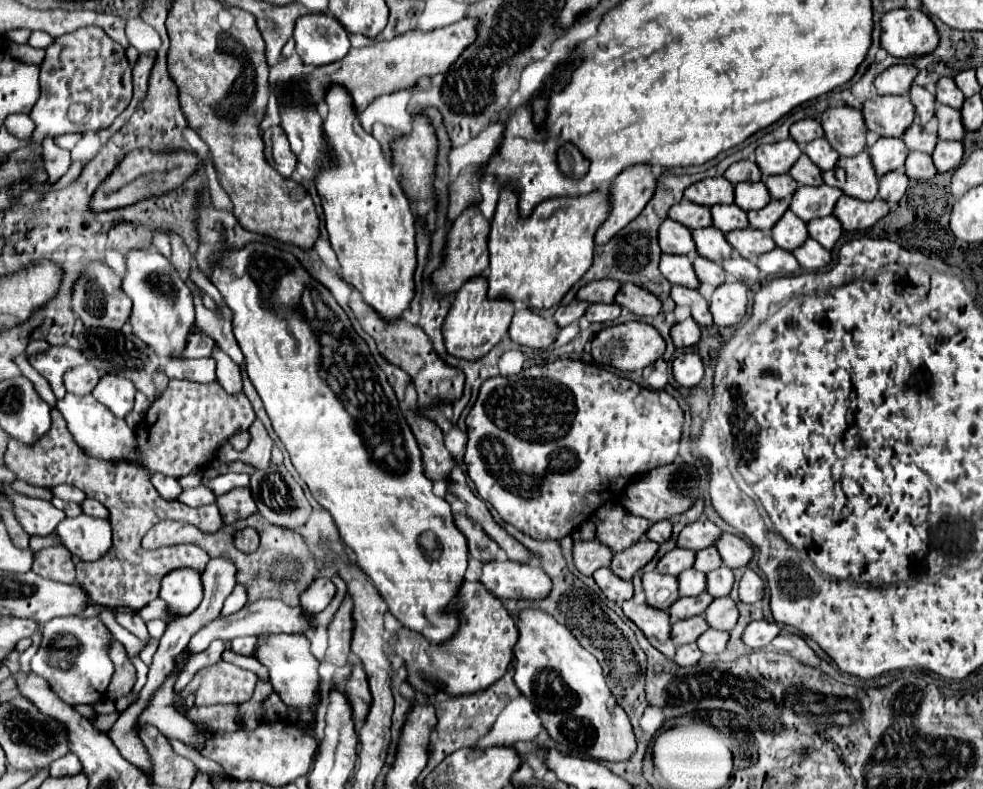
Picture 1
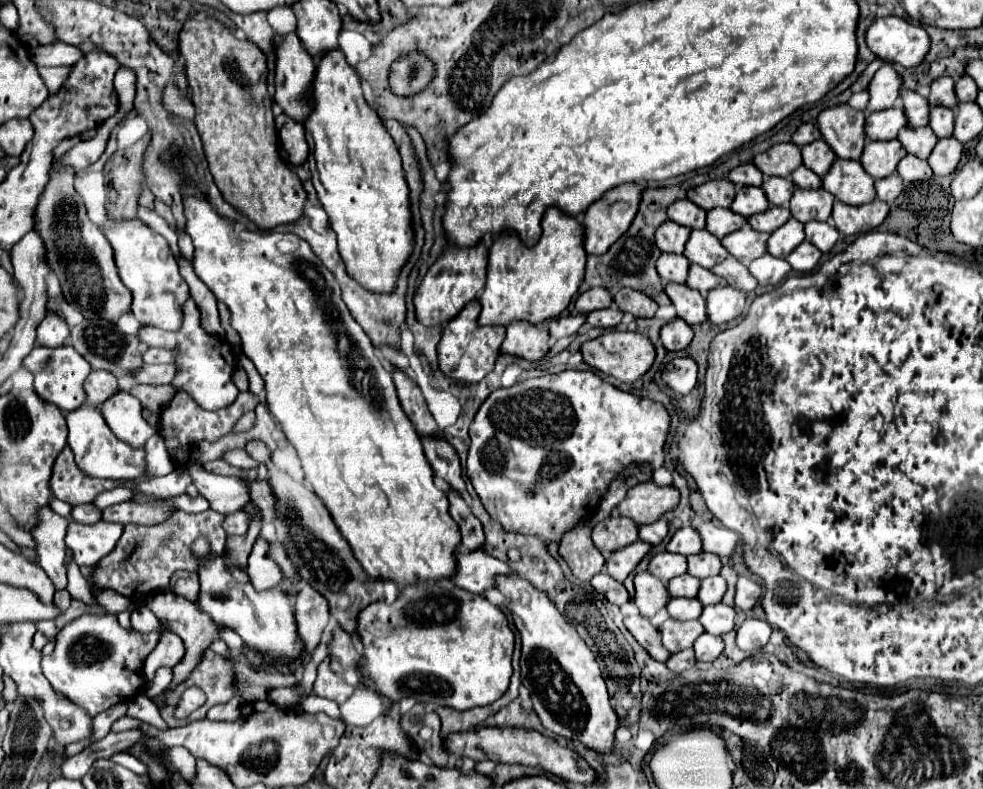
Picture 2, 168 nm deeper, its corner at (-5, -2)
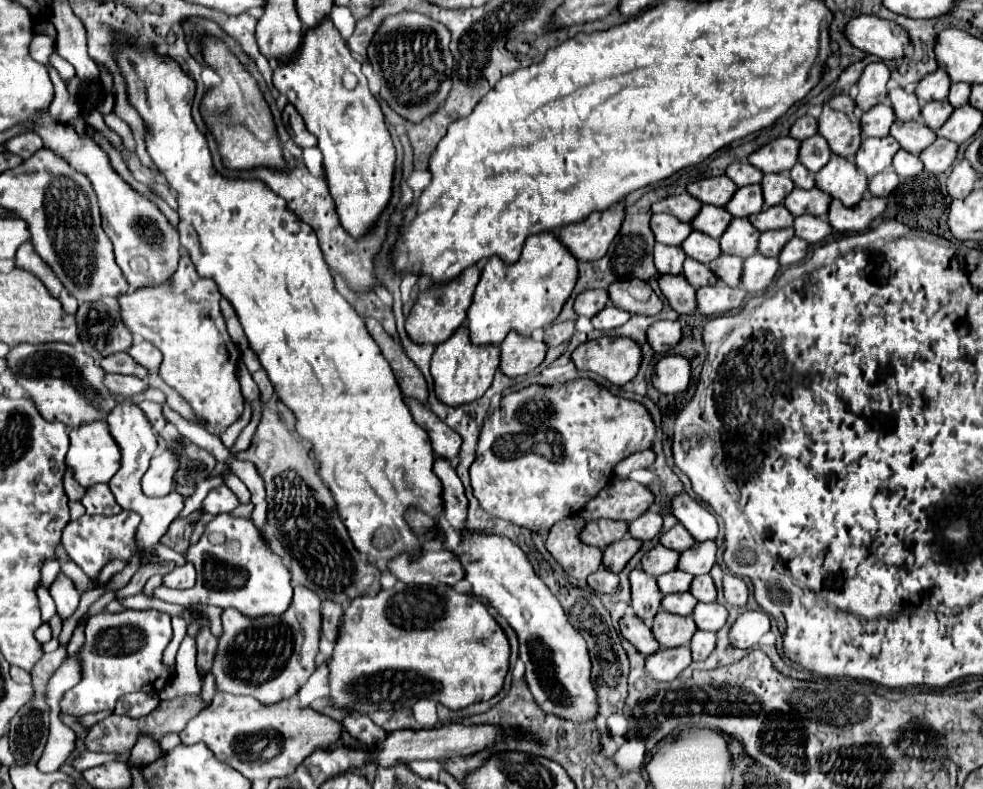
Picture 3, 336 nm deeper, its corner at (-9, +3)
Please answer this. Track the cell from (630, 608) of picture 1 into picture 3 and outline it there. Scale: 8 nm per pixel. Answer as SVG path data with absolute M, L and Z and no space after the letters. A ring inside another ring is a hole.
M627 614L619 620L619 630L625 640L629 640L643 656L653 654L659 650L659 644L655 642L655 636L651 636L651 630L633 614Z

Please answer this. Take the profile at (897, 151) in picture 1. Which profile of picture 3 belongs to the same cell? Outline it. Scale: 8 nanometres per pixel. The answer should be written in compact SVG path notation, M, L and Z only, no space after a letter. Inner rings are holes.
M865 138L861 142L861 148L855 154L855 166L859 172L863 172L867 178L891 168L891 160L895 152L899 150L899 144L895 138Z

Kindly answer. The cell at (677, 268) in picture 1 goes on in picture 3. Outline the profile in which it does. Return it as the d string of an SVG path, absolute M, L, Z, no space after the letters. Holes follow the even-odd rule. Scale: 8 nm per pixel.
M655 244L653 262L655 262L655 268L659 270L659 274L679 274L685 258L687 256L683 254L683 250L679 246Z

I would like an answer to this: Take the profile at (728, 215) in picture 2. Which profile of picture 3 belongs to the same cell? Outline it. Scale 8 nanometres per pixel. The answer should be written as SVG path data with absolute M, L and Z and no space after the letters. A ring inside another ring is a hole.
M703 204L703 208L699 210L699 214L691 220L691 228L699 230L711 238L721 238L721 234L727 230L729 222L731 222L731 214L725 208L719 206L711 206L711 204Z

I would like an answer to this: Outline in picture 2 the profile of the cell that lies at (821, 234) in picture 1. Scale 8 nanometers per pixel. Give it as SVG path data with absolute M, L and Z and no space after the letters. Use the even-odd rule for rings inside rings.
M821 221L807 223L805 225L805 235L807 235L805 239L809 243L813 243L823 253L829 253L831 247L835 245L837 237L839 237L839 233L835 231L835 227L831 223L827 223L827 221L825 223L821 223Z

